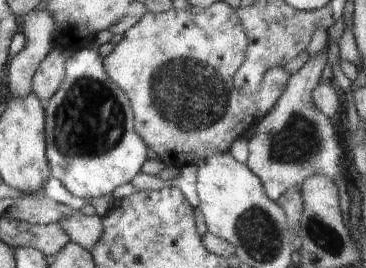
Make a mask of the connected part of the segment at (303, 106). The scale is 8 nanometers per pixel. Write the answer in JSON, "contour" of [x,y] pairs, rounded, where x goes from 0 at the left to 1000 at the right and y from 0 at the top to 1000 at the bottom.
{"contour":[[[896,146],[891,187],[866,216],[847,216],[811,272],[792,280],[779,336],[740,414],[697,470],[699,489],[678,515],[680,578],[672,616],[719,683],[730,731],[754,750],[787,701],[828,687],[833,668],[858,649],[874,649],[896,668],[954,664],[956,586],[926,534],[918,485],[904,466],[899,437],[888,433],[863,396],[852,362],[855,332],[874,310],[896,209]]]}

